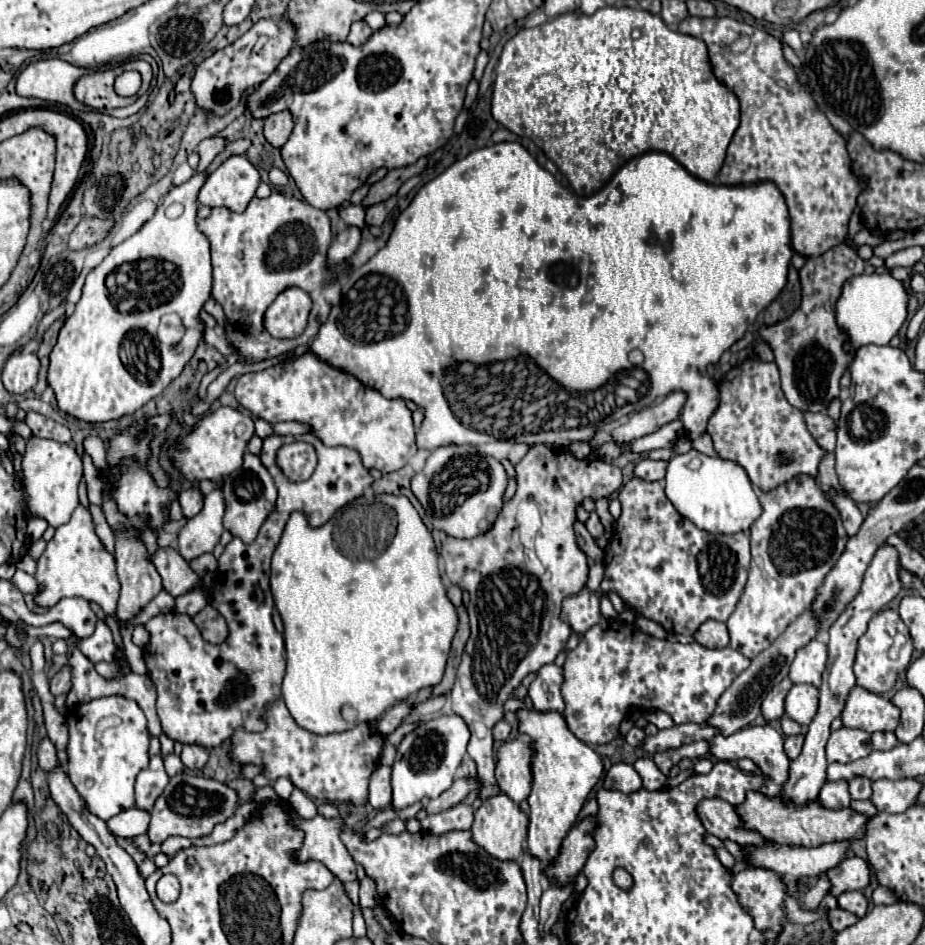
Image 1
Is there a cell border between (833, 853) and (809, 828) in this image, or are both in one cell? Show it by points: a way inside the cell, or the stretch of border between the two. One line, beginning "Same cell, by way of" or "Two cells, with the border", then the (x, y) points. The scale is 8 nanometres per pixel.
Two cells, with the border (770, 842), (772, 842), (772, 844), (777, 845), (794, 845), (804, 848), (820, 847), (821, 845), (826, 845), (832, 842), (852, 843)

